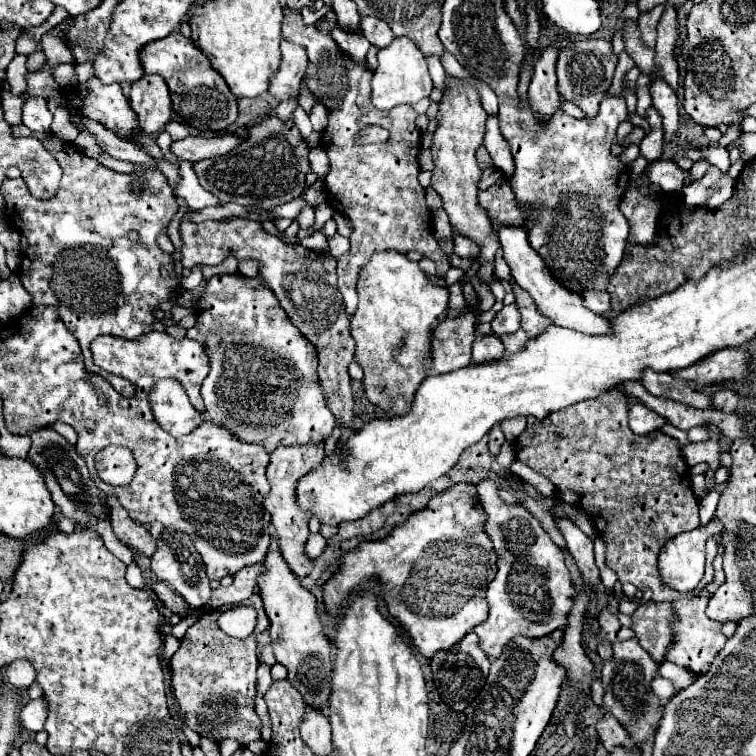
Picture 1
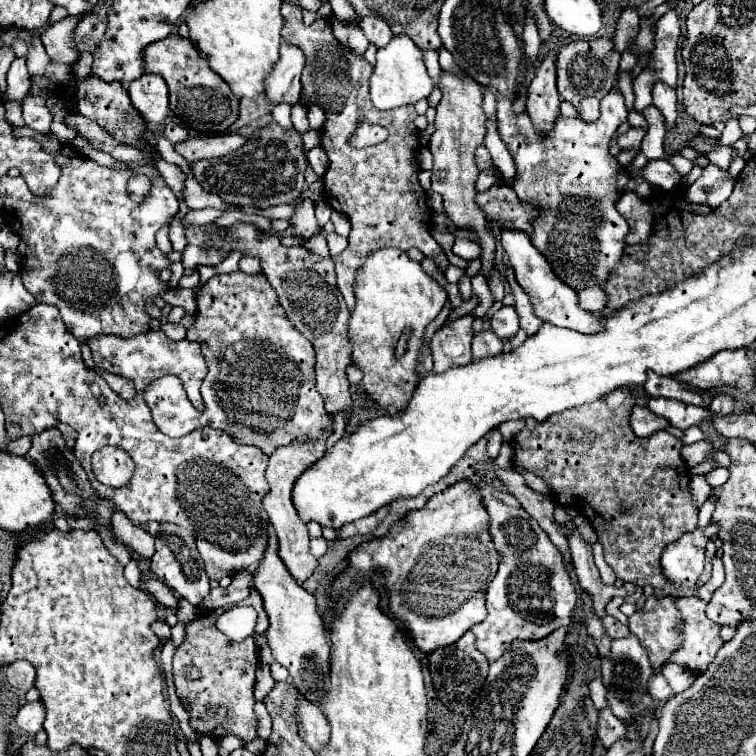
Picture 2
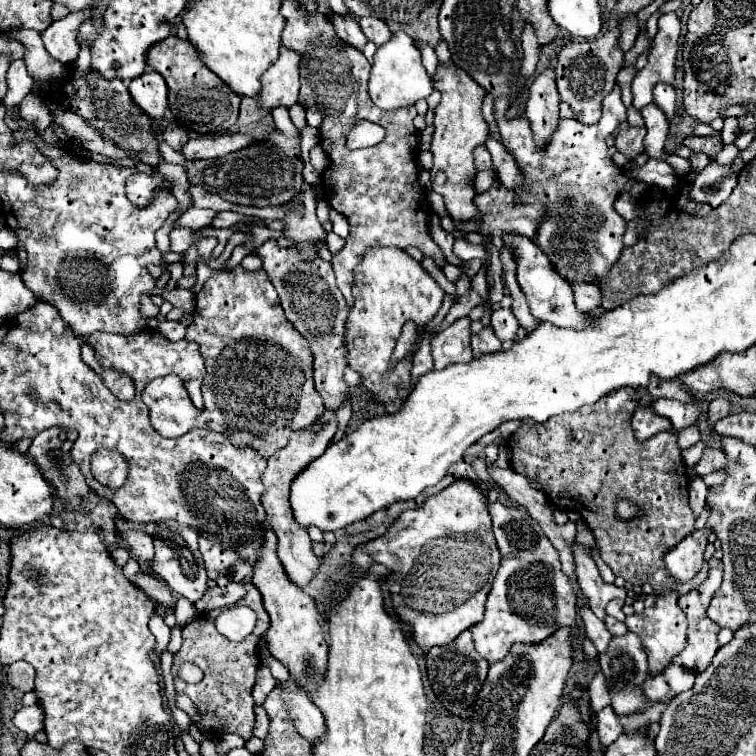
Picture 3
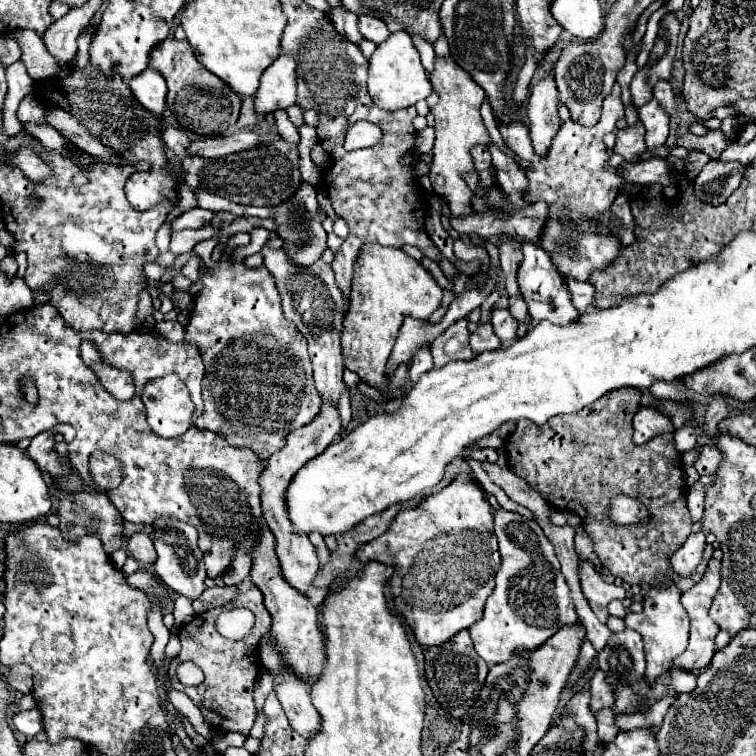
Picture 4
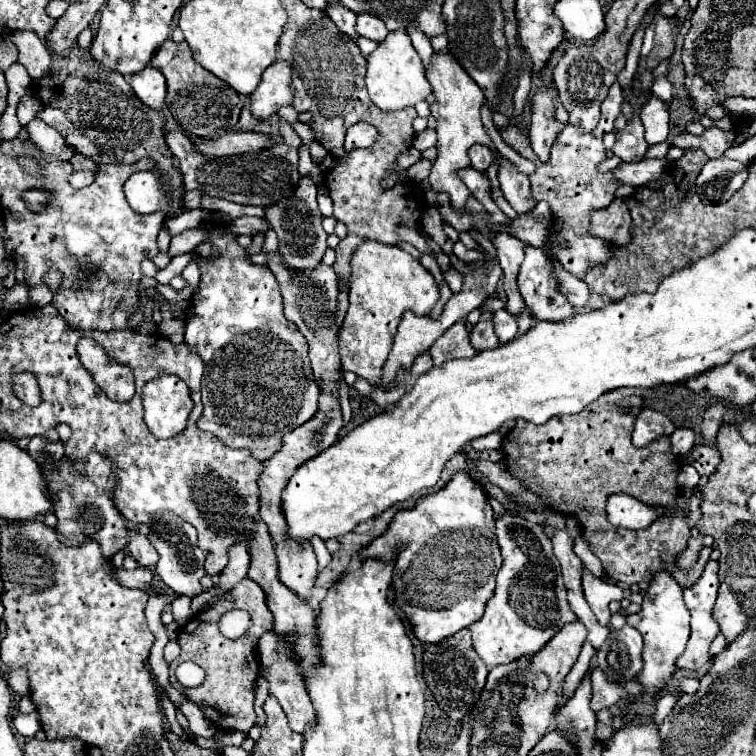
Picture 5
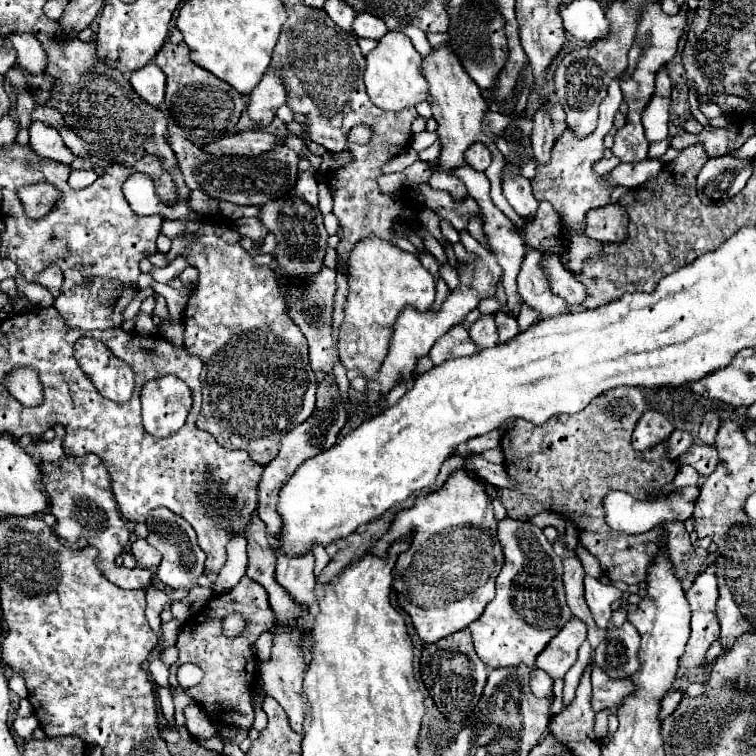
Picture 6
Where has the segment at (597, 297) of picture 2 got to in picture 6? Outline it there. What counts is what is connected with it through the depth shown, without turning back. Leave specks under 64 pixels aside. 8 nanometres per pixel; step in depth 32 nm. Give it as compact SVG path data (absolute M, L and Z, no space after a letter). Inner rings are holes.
M556 254L544 256L544 268L548 268L548 280L552 280L552 290L558 296L564 296L564 300L570 306L582 306L586 300L586 288L580 280L572 276L572 272L564 270L560 264L560 258Z

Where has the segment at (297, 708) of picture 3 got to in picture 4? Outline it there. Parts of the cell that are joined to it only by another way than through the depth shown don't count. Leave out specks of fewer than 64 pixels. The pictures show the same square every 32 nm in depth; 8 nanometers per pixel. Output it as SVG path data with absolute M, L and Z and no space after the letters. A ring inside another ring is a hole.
M286 668L284 676L274 676L274 690L278 692L278 698L284 706L284 712L292 724L292 728L304 736L312 738L320 732L320 714L310 702L310 692L300 684L292 672Z

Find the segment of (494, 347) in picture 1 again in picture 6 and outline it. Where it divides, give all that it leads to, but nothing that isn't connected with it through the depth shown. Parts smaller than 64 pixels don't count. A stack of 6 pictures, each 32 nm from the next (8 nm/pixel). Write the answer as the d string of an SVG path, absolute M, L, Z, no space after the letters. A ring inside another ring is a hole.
M480 318L476 324L470 328L470 338L478 348L492 348L498 344L498 334L496 334L496 324L494 318Z

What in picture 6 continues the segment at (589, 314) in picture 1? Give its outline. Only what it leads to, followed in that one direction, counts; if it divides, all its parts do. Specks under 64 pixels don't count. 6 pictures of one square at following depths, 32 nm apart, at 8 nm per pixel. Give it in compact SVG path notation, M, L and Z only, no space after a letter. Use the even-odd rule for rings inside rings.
M530 250L522 262L518 274L518 292L522 300L534 308L540 318L556 318L570 312L568 302L562 296L556 296L550 288L550 280L542 266L544 254L540 250Z

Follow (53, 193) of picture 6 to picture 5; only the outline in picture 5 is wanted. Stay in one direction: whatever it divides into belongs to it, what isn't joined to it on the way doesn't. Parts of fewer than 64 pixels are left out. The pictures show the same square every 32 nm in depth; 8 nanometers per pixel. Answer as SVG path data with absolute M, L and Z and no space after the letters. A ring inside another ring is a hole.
M28 190L24 194L24 200L28 202L28 208L32 208L32 212L38 212L42 208L42 204L46 202L46 192L44 190Z

